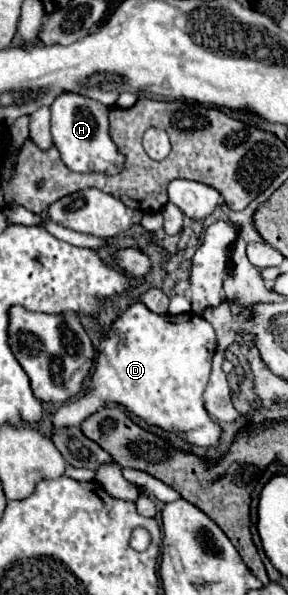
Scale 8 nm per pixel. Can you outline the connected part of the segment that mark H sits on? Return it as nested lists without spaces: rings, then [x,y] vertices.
[[[62,92],[50,106],[52,110],[52,138],[60,150],[62,162],[74,172],[98,172],[106,176],[124,170],[124,154],[108,134],[108,108],[92,98],[74,92]]]

